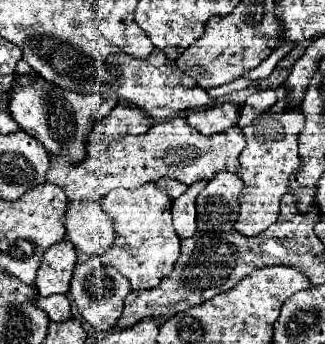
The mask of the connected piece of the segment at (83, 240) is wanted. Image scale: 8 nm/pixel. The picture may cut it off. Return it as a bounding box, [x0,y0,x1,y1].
[65,201,113,255]

